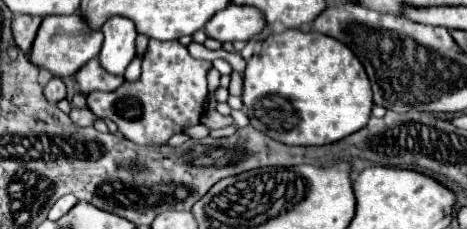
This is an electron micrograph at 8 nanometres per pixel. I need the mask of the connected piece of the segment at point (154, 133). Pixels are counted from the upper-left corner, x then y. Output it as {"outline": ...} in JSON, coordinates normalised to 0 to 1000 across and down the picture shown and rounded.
{"outline":[[[321,175],[308,271],[304,271],[304,323],[287,358],[266,358],[244,402],[193,402],[188,410],[188,472],[210,515],[236,515],[253,541],[253,568],[291,629],[351,629],[360,603],[381,585],[398,550],[424,541],[433,507],[433,437],[445,410],[445,306],[454,297],[454,271],[445,262],[420,262],[403,236],[398,201],[390,201],[381,175],[343,183]]]}

